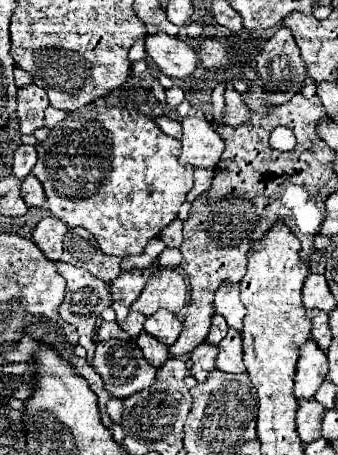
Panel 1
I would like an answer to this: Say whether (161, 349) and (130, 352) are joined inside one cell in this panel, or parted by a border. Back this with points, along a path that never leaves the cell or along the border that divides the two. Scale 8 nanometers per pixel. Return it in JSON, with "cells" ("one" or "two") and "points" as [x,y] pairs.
{"cells":"two","points":[[135,340],[137,346],[143,351],[147,362],[159,369]]}

